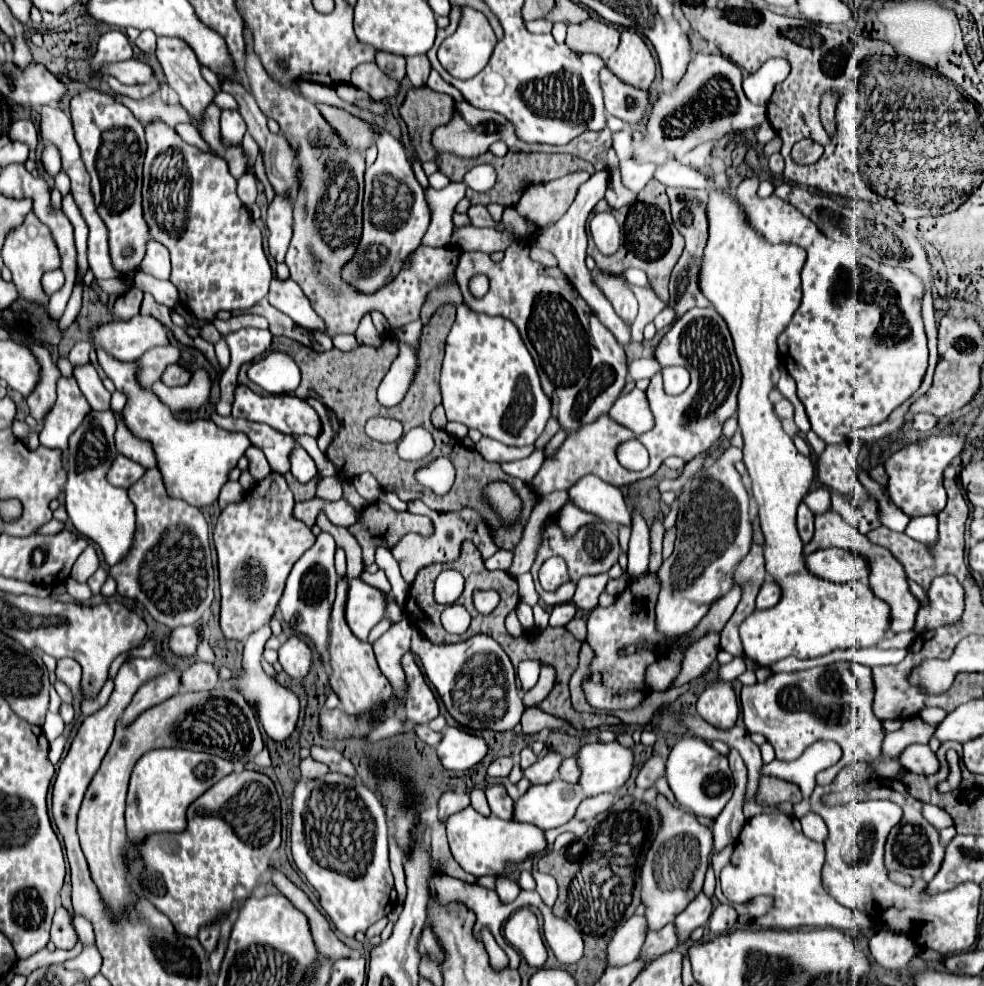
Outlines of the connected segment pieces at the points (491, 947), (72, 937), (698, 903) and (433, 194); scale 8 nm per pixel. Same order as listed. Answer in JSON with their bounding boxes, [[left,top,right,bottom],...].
[[482,930,508,970],[52,906,78,950],[674,892,712,944],[422,184,466,246]]

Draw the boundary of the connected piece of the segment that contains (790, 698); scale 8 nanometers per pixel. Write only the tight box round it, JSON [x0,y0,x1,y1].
[742,662,884,785]

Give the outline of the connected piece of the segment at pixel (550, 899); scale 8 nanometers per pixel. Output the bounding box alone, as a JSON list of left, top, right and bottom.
[532,868,558,908]

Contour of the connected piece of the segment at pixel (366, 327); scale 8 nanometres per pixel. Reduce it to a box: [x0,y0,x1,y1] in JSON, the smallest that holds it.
[356,314,384,348]

